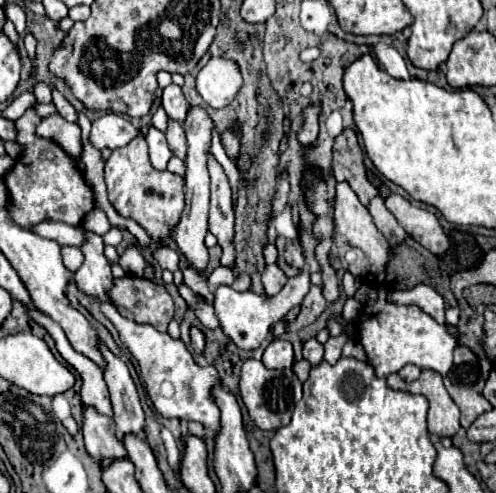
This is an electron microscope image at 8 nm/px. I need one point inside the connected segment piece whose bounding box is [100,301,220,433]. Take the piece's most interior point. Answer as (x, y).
(179, 388)

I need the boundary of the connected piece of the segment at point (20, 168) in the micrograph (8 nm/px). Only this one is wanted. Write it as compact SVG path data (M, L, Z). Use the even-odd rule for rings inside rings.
M28 109L20 119L16 119L18 127L16 143L24 147L24 153L16 159L12 171L4 177L4 183L10 193L8 211L12 219L24 229L44 219L64 221L68 225L80 225L84 213L94 207L92 189L84 181L74 161L64 153L64 149L56 141L36 137L38 123L40 117L34 113L34 109Z

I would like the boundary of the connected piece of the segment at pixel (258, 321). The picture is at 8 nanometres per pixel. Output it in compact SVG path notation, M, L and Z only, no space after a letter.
M302 271L300 275L288 279L284 289L274 297L260 297L252 291L238 293L228 285L220 285L220 287L214 289L214 303L212 305L214 305L214 313L216 313L224 333L232 339L232 343L236 343L240 349L256 349L256 347L260 347L260 343L270 333L270 327L276 321L280 321L292 307L302 303L308 289L310 289L308 271Z

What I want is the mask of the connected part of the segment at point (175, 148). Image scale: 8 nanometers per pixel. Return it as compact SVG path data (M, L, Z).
M168 119L168 129L164 131L166 133L166 139L168 139L168 145L172 147L172 153L180 159L184 159L186 155L186 135L184 135L184 127L182 123L174 121L174 119Z

